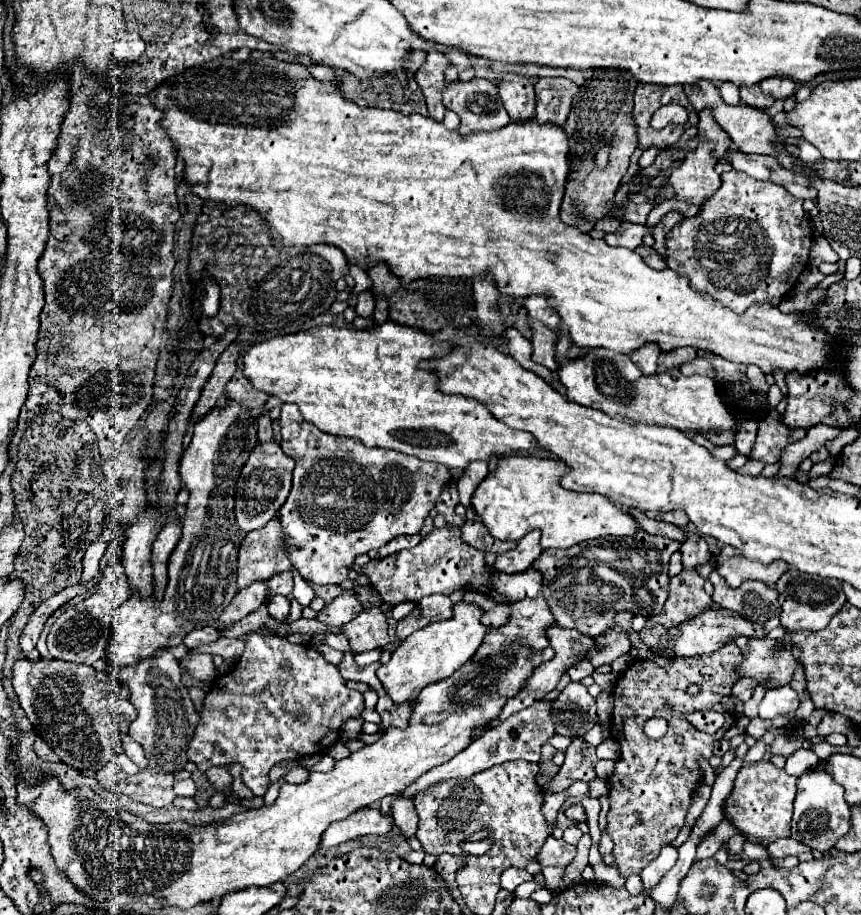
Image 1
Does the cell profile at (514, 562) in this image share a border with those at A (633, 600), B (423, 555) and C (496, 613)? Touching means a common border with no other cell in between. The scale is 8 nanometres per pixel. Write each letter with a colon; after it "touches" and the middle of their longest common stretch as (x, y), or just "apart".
A: touches (537, 558)
B: touches (512, 574)
C: apart

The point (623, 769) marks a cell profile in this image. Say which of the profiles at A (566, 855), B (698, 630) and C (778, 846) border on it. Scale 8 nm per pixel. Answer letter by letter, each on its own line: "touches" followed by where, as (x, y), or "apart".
A: apart
B: touches (699, 655)
C: apart

